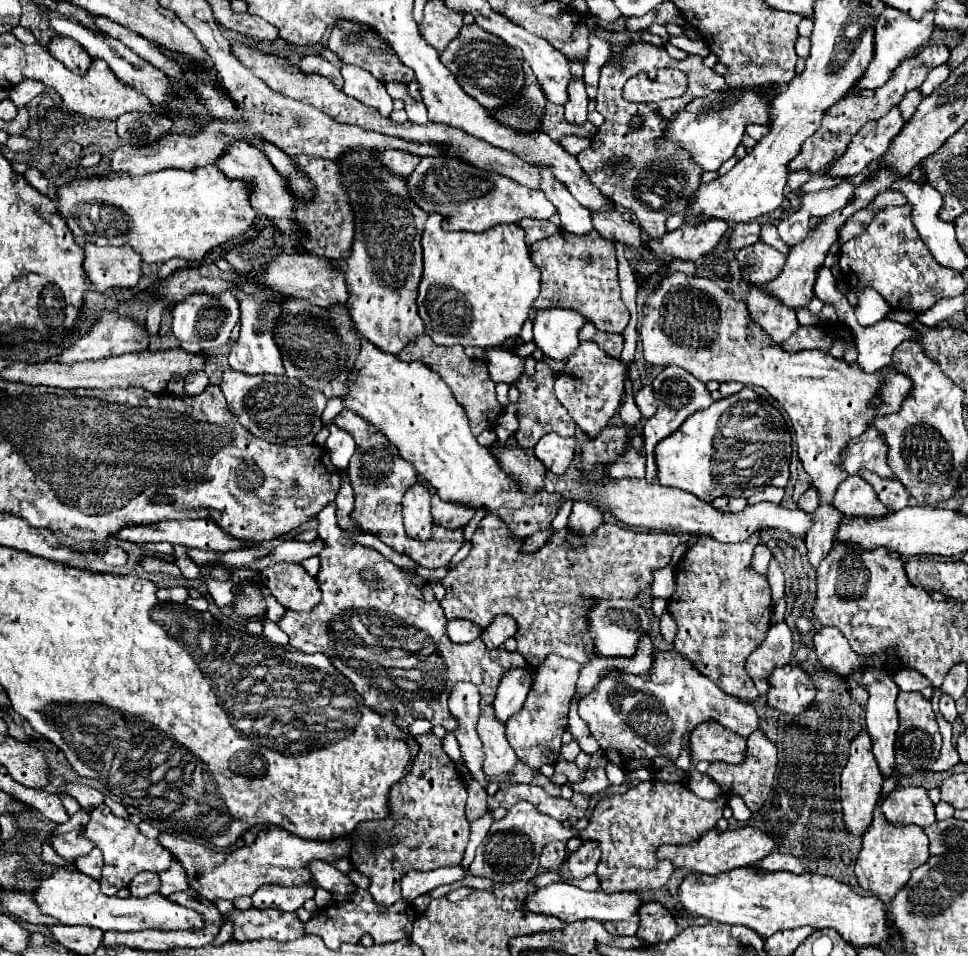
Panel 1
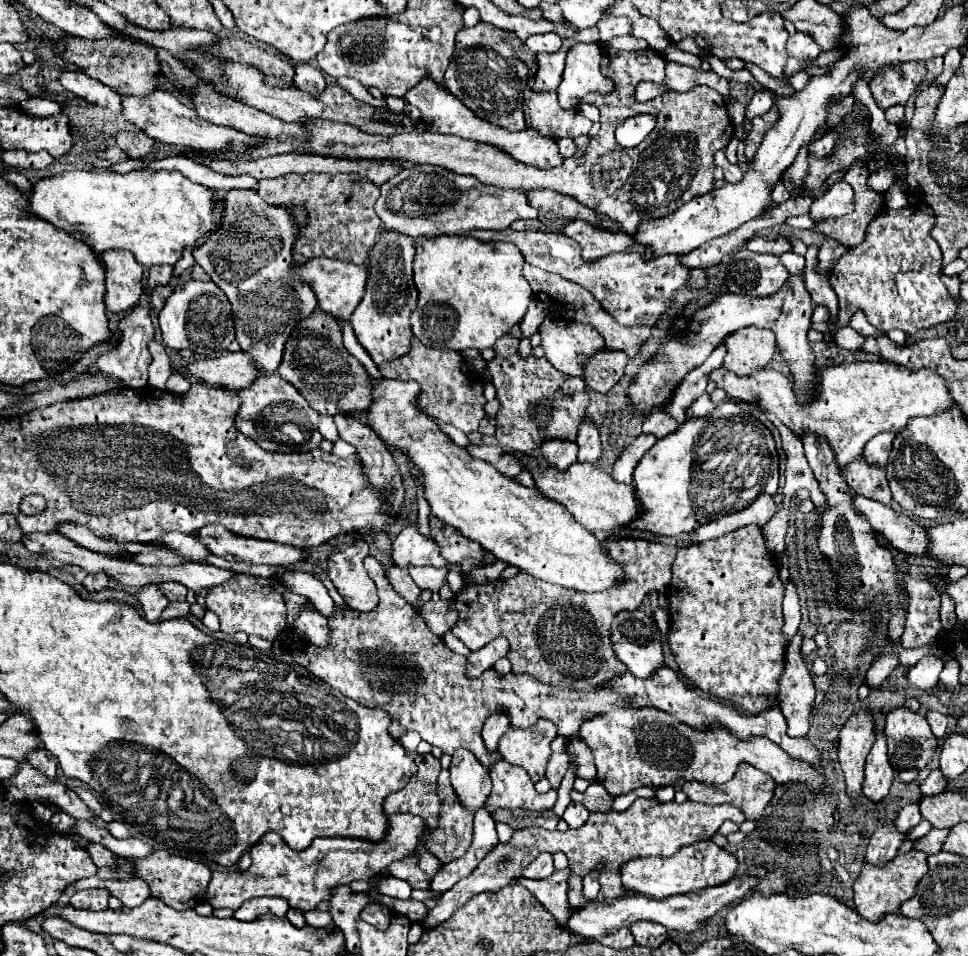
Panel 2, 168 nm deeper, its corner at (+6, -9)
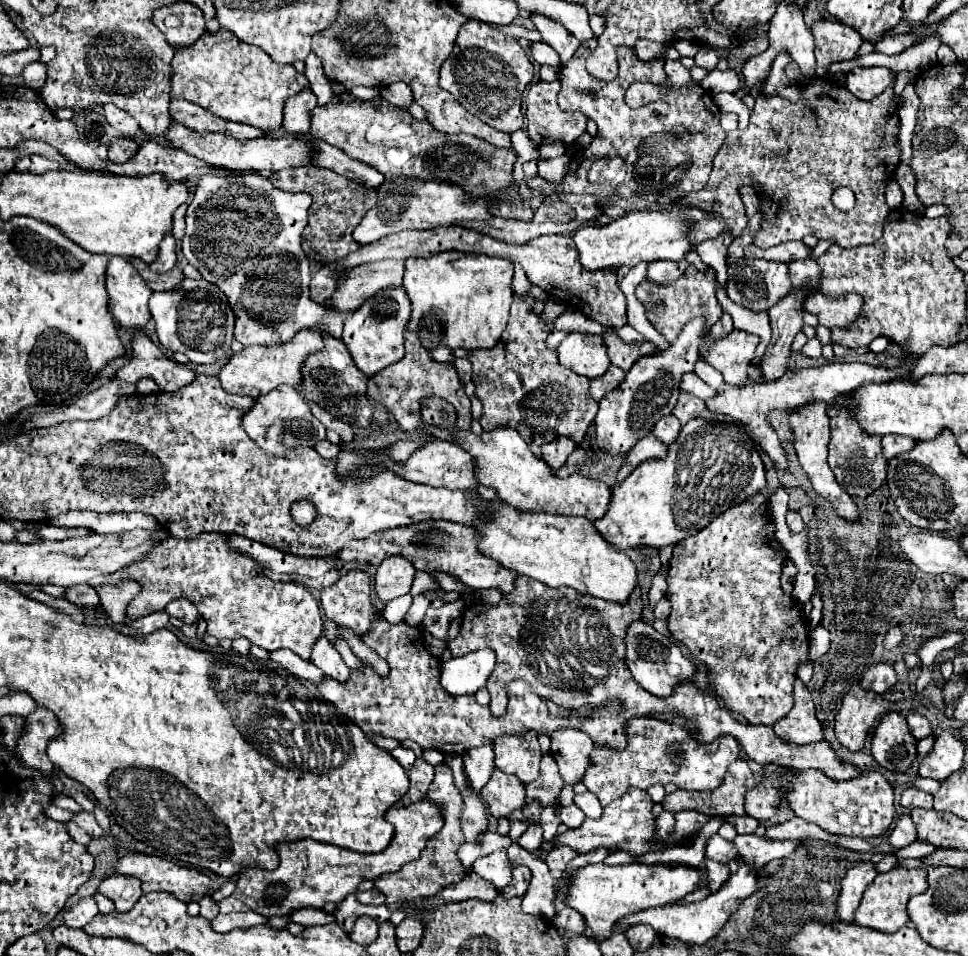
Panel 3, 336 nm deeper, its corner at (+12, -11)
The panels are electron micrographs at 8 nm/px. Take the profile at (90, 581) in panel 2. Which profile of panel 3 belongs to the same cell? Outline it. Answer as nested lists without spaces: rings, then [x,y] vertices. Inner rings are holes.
[[[82,583],[82,585],[74,585],[74,587],[68,587],[66,589],[66,595],[64,595],[68,601],[76,603],[76,605],[84,605],[88,611],[86,615],[92,615],[92,607],[96,607],[100,603],[94,587],[90,587],[88,583]]]

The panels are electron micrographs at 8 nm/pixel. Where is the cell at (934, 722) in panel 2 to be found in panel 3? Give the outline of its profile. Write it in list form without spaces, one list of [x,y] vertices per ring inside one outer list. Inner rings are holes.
[[[908,713],[906,721],[908,721],[908,727],[910,727],[912,735],[918,741],[924,739],[924,737],[928,737],[928,735],[932,735],[932,725],[930,725],[930,721],[924,715],[920,715],[920,713]]]

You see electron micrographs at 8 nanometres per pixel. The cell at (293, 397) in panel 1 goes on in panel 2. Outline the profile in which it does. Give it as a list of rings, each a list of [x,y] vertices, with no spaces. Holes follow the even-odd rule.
[[[278,373],[260,377],[248,389],[238,391],[242,407],[236,415],[236,429],[246,437],[254,439],[264,451],[312,451],[320,445],[322,435],[318,431],[318,413],[304,401],[294,385],[288,385]]]

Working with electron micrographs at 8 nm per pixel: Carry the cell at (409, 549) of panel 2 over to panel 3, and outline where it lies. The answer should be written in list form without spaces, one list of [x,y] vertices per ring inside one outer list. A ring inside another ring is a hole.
[[[400,555],[384,559],[376,571],[376,597],[386,603],[394,597],[406,595],[415,574],[414,565]]]

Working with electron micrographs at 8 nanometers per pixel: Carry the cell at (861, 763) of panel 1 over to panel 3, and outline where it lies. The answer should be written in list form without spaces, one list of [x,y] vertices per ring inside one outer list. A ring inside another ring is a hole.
[[[854,685],[850,693],[846,693],[842,707],[836,715],[836,739],[852,753],[862,751],[874,721],[888,713],[892,707],[894,703],[886,701],[882,695],[874,691],[864,691]]]

